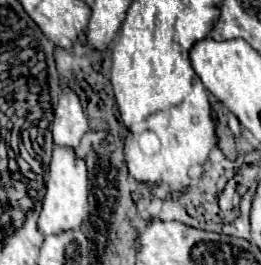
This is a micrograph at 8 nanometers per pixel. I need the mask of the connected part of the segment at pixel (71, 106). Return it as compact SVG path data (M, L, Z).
M64 87L54 111L54 127L52 127L54 143L76 149L86 129L88 119L84 115L80 97L70 87Z

